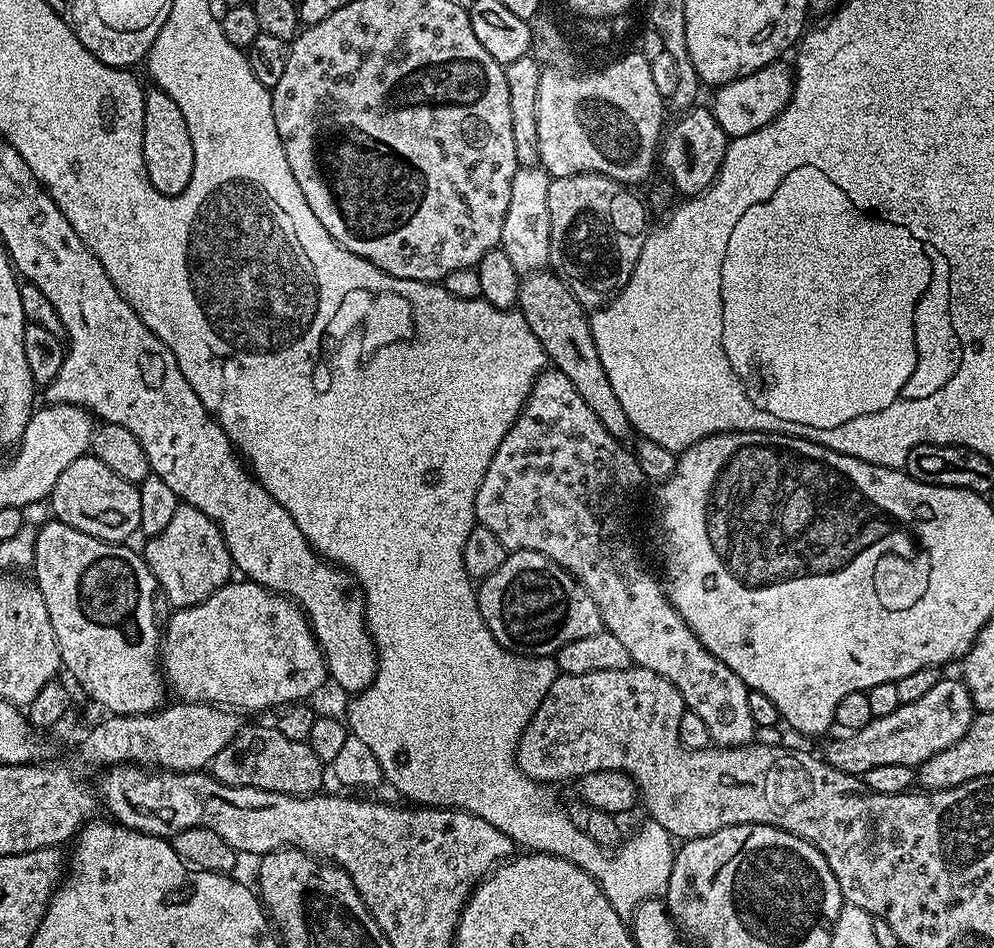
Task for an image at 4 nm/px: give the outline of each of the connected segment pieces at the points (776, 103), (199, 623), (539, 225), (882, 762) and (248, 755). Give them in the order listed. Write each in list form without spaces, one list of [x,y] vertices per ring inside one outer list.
[[[783,59],[762,66],[762,70],[754,70],[754,74],[746,74],[729,84],[721,84],[715,89],[716,97],[710,101],[710,107],[718,126],[729,137],[750,134],[762,126],[766,126],[787,106],[792,96],[794,72],[784,65]]]
[[[241,579],[241,584],[229,582],[224,587],[219,588],[209,600],[202,601],[189,608],[177,608],[167,617],[162,628],[162,639],[160,642],[160,666],[164,673],[167,687],[177,692],[181,701],[189,704],[219,704],[222,708],[239,710],[241,713],[260,712],[263,708],[275,710],[281,704],[293,702],[304,702],[312,696],[320,687],[324,680],[329,679],[328,669],[324,666],[324,656],[320,652],[320,647],[316,645],[316,635],[312,633],[312,628],[308,625],[308,618],[304,615],[299,604],[288,599],[287,596],[280,595],[279,592],[272,592],[269,588],[264,588],[261,584],[254,584],[251,580]]]
[[[522,166],[519,167],[514,176],[514,180],[511,182],[510,190],[510,204],[507,207],[506,220],[502,226],[502,238],[498,245],[499,251],[506,254],[506,258],[512,265],[517,274],[531,274],[548,268],[548,259],[550,258],[550,214],[549,214],[549,182],[551,177],[540,166]]]
[[[941,678],[918,702],[900,703],[894,714],[877,716],[857,732],[840,734],[825,746],[822,756],[832,767],[858,777],[874,766],[919,766],[926,758],[934,758],[938,750],[961,740],[970,730],[973,715],[972,695],[963,679]]]
[[[271,723],[241,727],[230,746],[221,750],[210,765],[210,774],[226,786],[246,786],[258,790],[274,790],[287,796],[310,796],[321,791],[326,765],[303,740],[286,738]]]

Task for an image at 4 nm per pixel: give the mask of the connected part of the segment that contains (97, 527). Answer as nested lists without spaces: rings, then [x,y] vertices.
[[[91,454],[79,456],[62,470],[50,497],[51,504],[51,515],[55,519],[105,542],[127,541],[127,536],[135,537],[140,527],[142,502],[139,487],[118,478],[110,466],[102,466],[102,462]]]

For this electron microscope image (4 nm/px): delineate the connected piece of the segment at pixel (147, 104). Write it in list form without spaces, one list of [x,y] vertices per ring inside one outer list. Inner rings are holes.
[[[152,86],[144,93],[144,125],[142,126],[142,158],[146,162],[146,174],[154,182],[154,190],[167,196],[182,194],[184,185],[194,174],[194,142],[178,110],[178,102],[162,89]]]

